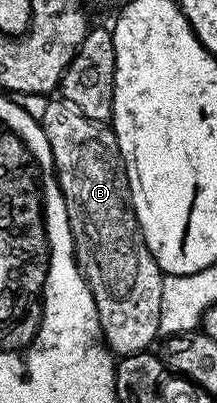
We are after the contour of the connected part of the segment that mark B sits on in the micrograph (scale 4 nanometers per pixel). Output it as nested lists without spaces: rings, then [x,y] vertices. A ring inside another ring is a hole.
[[[56,100],[46,103],[39,120],[51,143],[53,172],[67,203],[77,266],[95,299],[109,350],[118,358],[144,353],[159,337],[163,274],[141,234],[117,136],[106,122],[87,119],[75,103]]]

